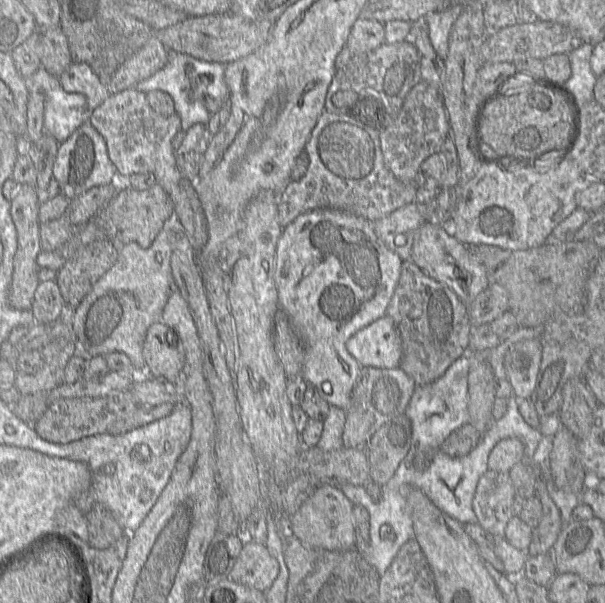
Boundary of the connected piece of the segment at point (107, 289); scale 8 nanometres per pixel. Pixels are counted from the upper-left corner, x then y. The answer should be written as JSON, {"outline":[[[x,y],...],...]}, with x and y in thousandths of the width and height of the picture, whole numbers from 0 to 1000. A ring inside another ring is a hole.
{"outline":[[[266,381],[245,411],[225,401],[197,408],[190,438],[155,471],[152,481],[119,516],[117,541],[127,566],[126,585],[175,590],[185,584],[208,587],[230,624],[240,622],[235,587],[245,544],[266,532],[279,491],[291,479],[283,449],[283,386]]]}

